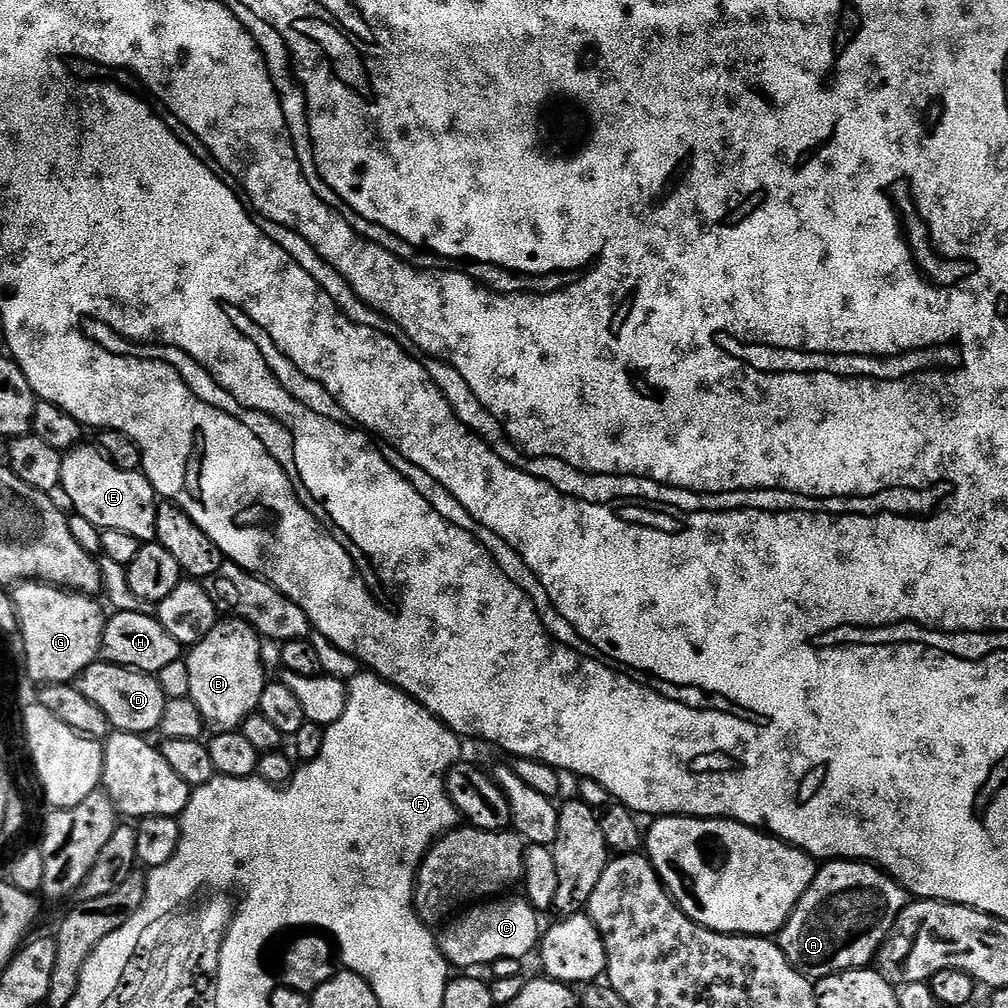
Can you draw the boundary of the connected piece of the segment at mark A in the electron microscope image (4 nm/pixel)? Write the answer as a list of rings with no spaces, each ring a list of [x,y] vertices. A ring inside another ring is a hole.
[[[830,860],[816,869],[814,882],[778,933],[780,949],[803,976],[815,982],[836,972],[869,967],[892,932],[910,893],[875,864]]]

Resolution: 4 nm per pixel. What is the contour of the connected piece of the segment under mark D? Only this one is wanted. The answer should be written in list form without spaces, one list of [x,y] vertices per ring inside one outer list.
[[[97,662],[78,677],[78,687],[80,693],[90,698],[90,702],[94,702],[102,714],[106,714],[115,731],[152,734],[148,732],[155,733],[159,729],[166,697],[155,675],[135,672],[132,668],[117,664]]]

